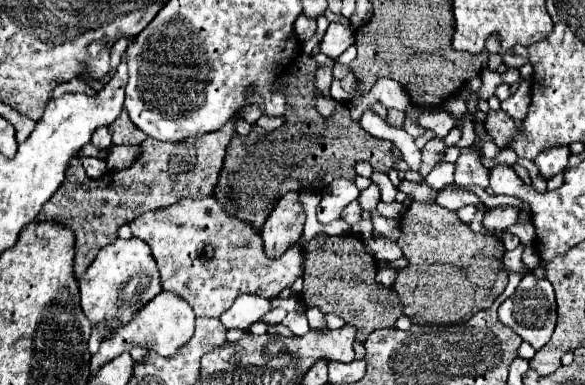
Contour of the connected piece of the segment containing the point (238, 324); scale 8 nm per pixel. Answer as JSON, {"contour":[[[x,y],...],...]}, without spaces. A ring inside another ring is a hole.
{"contour":[[[242,294],[234,300],[234,304],[220,316],[220,322],[230,328],[248,328],[258,322],[270,310],[270,300],[256,294]]]}

